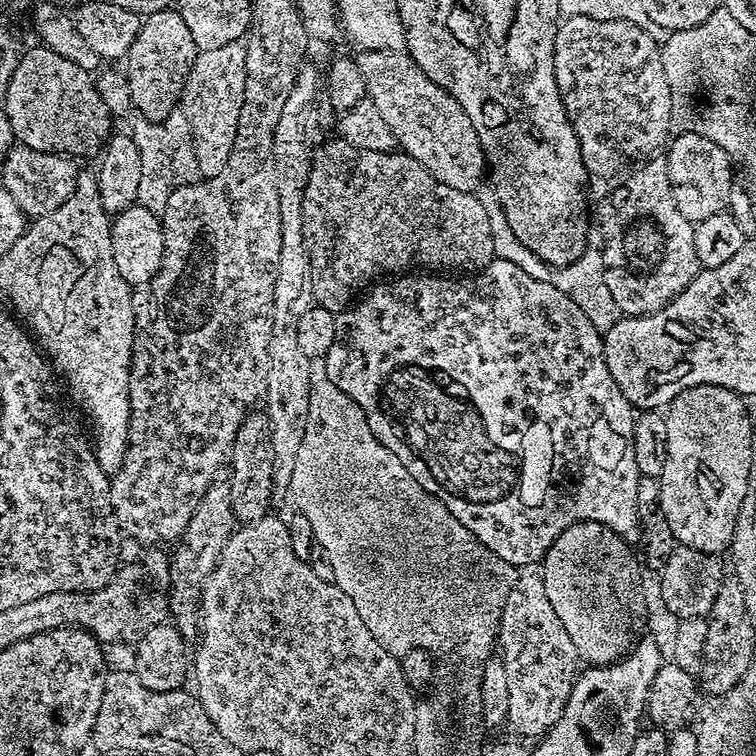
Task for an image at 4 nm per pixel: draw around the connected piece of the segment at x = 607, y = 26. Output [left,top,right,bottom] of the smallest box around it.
[554,16,674,177]

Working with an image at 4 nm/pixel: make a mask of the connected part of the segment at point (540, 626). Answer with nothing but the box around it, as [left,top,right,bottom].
[498,570,578,738]

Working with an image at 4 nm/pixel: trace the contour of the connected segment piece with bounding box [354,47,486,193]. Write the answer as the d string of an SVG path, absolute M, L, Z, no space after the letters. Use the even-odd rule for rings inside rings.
M395 47L369 48L355 53L358 70L366 78L367 99L374 102L382 122L390 126L397 145L407 156L430 170L438 182L475 193L480 179L486 176L486 157L466 110L442 86L430 82L407 51L396 51Z

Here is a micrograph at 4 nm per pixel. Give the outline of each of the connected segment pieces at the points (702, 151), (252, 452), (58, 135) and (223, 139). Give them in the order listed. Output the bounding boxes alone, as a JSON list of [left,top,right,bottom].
[[666,132,734,221],[228,410,274,525],[2,46,110,158],[178,41,246,180]]

